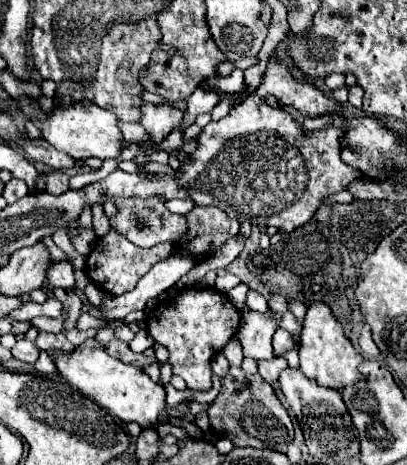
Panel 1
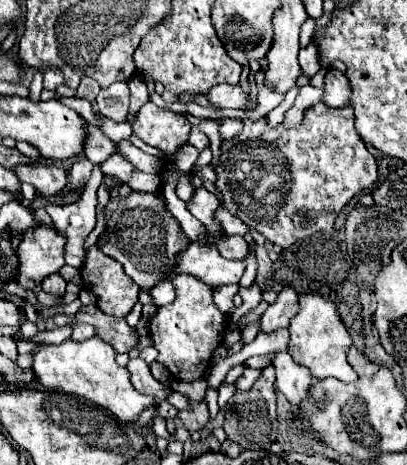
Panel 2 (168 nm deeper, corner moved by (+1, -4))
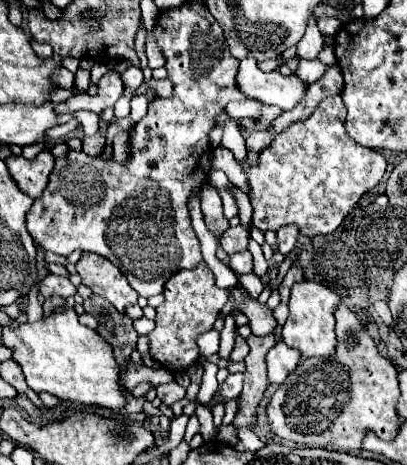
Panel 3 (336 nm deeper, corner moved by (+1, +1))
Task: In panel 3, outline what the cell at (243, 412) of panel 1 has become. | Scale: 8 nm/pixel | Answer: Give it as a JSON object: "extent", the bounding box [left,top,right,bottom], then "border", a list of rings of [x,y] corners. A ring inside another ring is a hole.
{"extent":[235,335,277,427],"border":[[[249,335],[247,345],[249,345],[249,355],[245,357],[245,381],[243,381],[243,391],[239,395],[239,413],[235,417],[237,427],[247,427],[255,421],[255,411],[259,401],[263,399],[263,391],[267,387],[267,367],[265,367],[265,355],[267,351],[277,343],[273,335],[267,337],[257,337]]]}

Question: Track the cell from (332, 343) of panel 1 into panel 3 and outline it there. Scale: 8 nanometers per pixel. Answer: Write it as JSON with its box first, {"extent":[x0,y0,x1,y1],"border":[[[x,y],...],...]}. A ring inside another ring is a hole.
{"extent":[283,281,339,357],"border":[[[303,281],[295,283],[291,287],[291,299],[289,299],[289,317],[283,325],[283,341],[299,349],[303,357],[329,357],[335,353],[335,307],[339,303],[339,295],[331,289],[327,289],[321,283],[315,281]]]}

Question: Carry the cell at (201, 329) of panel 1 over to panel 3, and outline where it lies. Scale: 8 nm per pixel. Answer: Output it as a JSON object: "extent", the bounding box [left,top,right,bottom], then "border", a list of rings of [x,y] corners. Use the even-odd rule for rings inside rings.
{"extent":[147,261,227,371],"border":[[[201,261],[191,271],[179,271],[175,273],[167,283],[163,291],[165,301],[157,307],[155,317],[155,329],[147,333],[149,337],[149,353],[151,357],[163,365],[169,371],[185,371],[191,363],[197,361],[199,349],[197,349],[197,337],[205,331],[213,329],[213,323],[217,319],[217,313],[223,311],[227,303],[227,291],[219,289],[215,285],[215,277],[205,261]]]}

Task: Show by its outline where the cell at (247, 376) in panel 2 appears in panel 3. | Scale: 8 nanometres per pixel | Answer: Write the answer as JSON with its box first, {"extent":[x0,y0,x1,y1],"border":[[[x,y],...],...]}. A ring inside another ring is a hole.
{"extent":[205,373,243,409],"border":[[[235,373],[235,375],[229,375],[215,391],[213,395],[213,403],[205,403],[207,409],[213,409],[213,405],[217,403],[227,403],[229,399],[235,399],[239,393],[241,393],[241,387],[243,387],[243,373]]]}

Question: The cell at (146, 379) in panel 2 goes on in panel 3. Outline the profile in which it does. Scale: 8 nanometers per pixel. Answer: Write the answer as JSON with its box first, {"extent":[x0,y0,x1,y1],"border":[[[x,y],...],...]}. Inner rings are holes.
{"extent":[157,381,185,405],"border":[[[171,381],[171,383],[165,383],[165,385],[159,385],[157,387],[157,397],[165,405],[173,405],[175,401],[179,401],[179,399],[185,397],[185,389],[181,385],[177,385],[175,381]]]}

